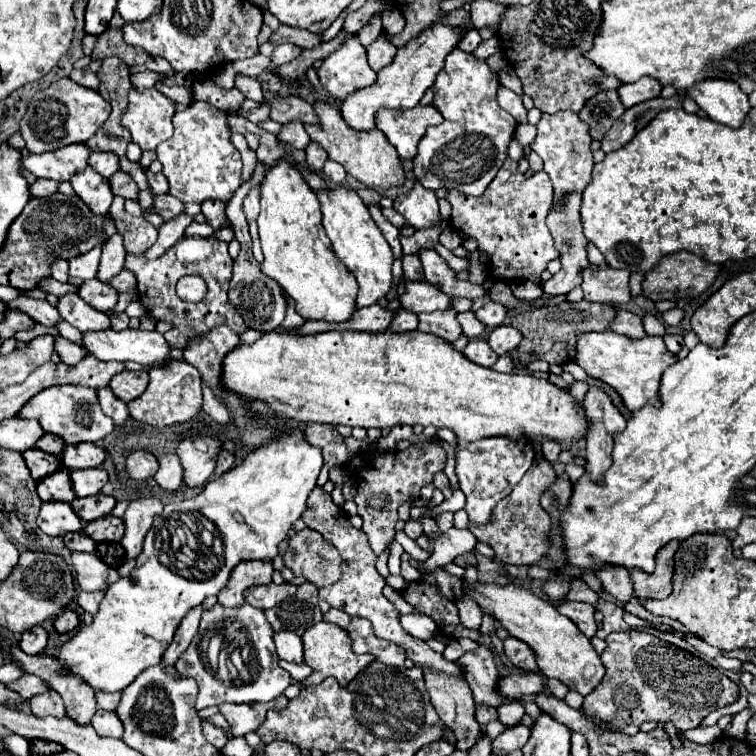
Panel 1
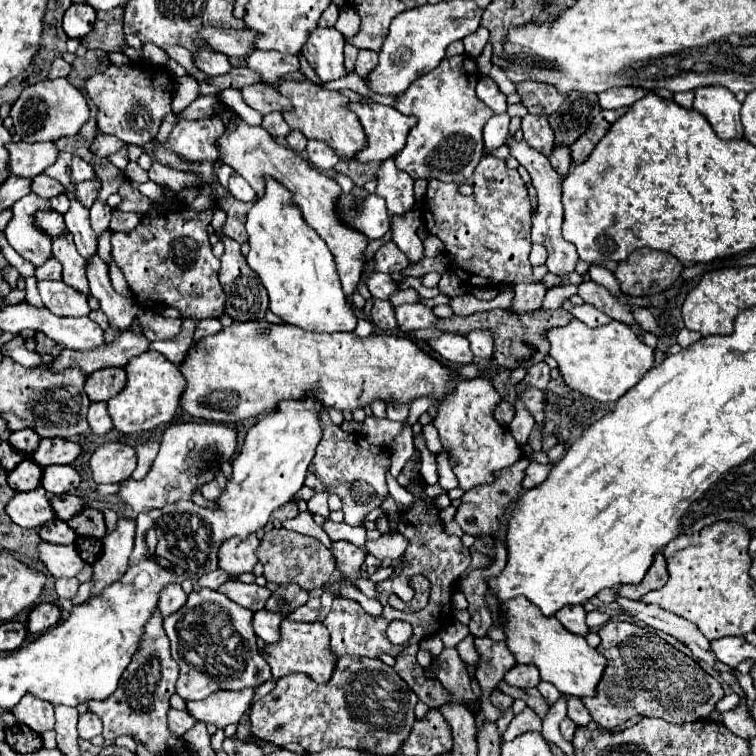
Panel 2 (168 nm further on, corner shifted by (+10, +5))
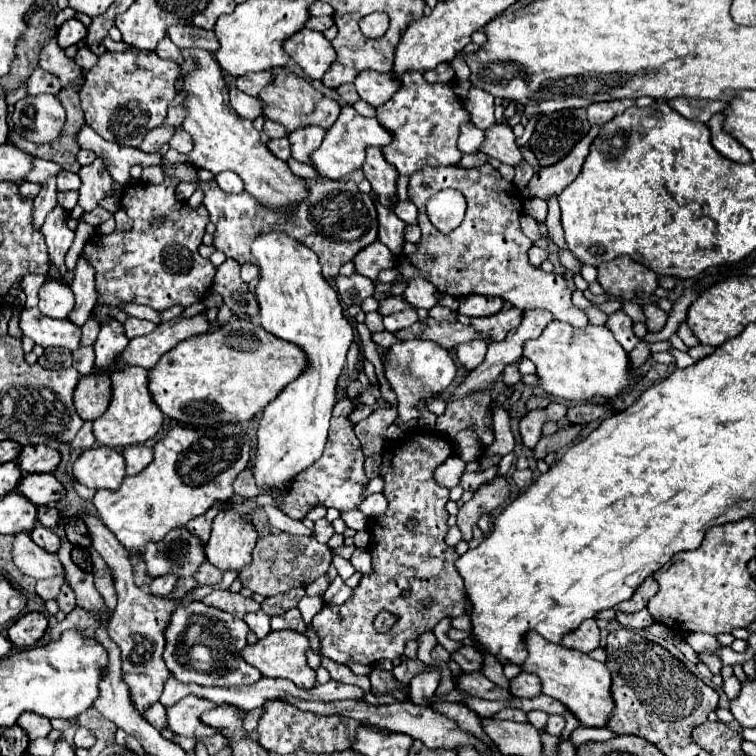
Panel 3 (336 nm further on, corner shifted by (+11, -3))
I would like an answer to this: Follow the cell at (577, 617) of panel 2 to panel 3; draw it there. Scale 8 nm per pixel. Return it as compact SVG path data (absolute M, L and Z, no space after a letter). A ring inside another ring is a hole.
M585 620L577 630L569 632L563 638L563 646L585 652L585 654L595 650L599 646L599 626L597 626L597 622L595 620Z

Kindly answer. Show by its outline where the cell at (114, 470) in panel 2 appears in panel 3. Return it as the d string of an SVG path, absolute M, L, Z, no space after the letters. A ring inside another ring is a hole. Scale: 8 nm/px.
M95 446L73 462L73 476L87 488L115 490L125 478L125 460L109 446Z

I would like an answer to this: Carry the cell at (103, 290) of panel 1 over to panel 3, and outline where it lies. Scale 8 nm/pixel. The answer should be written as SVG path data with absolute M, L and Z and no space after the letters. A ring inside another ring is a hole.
M55 206L47 214L45 224L41 226L41 232L47 240L51 262L61 270L61 274L65 274L65 254L71 248L75 238L75 232L69 230L67 226L67 212L61 210L61 206Z

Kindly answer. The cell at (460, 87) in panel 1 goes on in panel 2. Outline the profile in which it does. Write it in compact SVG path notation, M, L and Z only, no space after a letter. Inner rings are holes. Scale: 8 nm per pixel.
M460 54L444 58L430 74L418 78L406 94L398 96L394 108L418 116L418 124L410 130L406 146L394 158L400 170L412 178L438 178L454 184L464 184L474 174L486 150L482 140L484 124L494 116L492 108L476 96L478 78L476 62Z

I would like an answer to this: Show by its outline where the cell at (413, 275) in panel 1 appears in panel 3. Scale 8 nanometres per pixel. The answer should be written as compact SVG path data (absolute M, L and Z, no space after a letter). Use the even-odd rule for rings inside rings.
M375 240L373 244L369 244L369 246L365 246L363 250L359 250L359 252L353 256L351 262L355 264L355 270L357 270L359 274L369 276L371 280L377 278L377 274L379 274L381 268L393 268L393 266L395 266L393 254L391 254L391 252L387 250L387 246L385 246L383 242L379 242L379 240Z

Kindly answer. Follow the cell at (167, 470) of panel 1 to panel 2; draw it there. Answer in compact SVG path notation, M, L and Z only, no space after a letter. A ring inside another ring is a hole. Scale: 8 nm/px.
M146 442L146 444L140 444L136 446L136 458L138 458L138 466L132 474L134 480L142 480L148 472L150 472L150 466L154 462L154 458L158 456L158 442Z

